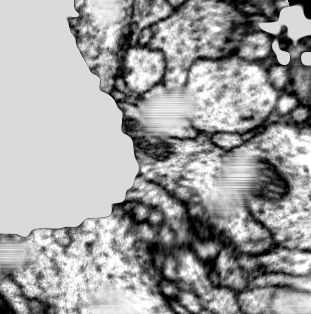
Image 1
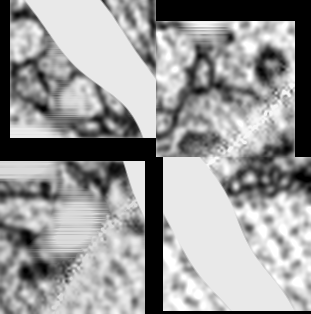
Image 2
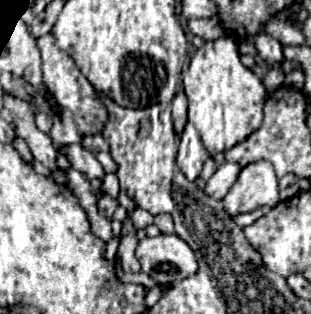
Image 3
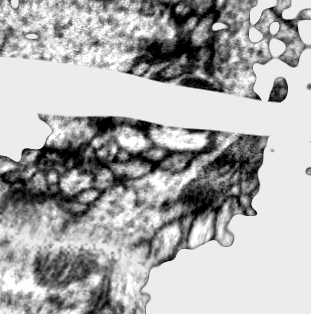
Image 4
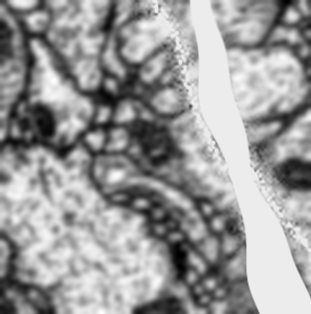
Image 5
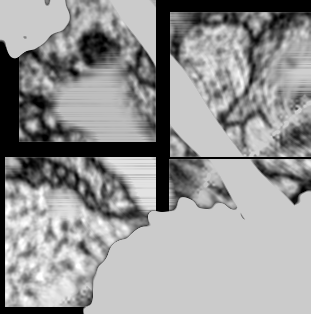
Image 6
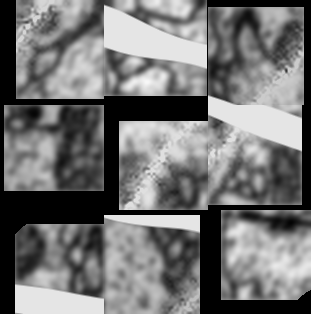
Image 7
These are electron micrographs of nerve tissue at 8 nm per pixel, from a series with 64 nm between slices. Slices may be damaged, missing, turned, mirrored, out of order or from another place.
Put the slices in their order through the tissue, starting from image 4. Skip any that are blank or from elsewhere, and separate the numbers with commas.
4, 3, 7, 1, 6, 5, 2

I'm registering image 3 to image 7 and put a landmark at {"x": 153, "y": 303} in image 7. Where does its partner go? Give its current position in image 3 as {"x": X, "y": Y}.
{"x": 89, "y": 234}

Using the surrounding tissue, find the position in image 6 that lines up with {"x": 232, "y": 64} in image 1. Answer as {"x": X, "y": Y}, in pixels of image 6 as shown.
{"x": 246, "y": 44}

